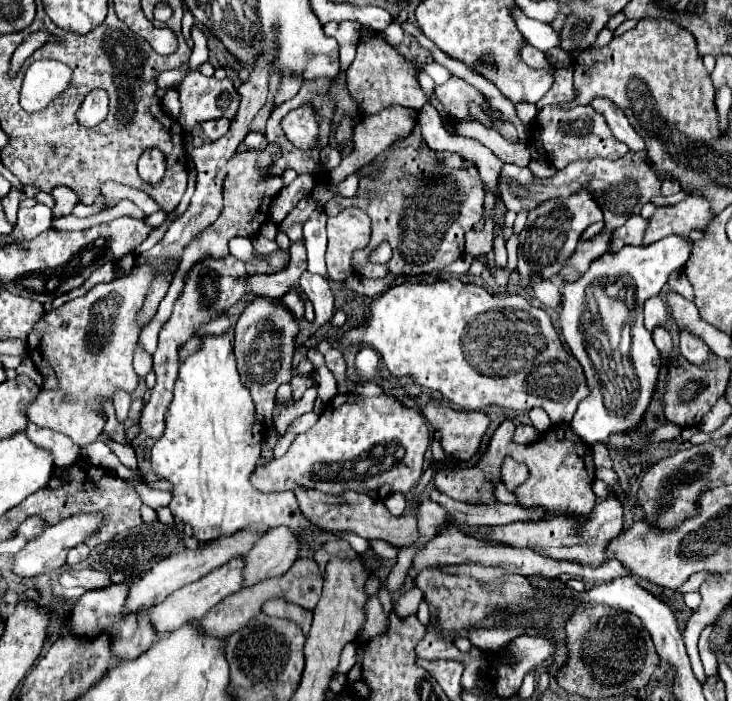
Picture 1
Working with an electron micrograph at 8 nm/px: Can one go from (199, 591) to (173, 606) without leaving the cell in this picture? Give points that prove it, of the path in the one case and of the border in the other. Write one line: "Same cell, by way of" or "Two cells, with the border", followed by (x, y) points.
Same cell, by way of (189, 603)

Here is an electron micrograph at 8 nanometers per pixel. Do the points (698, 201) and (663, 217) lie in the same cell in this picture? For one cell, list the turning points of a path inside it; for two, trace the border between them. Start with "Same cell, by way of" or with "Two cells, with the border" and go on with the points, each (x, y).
Same cell, by way of (679, 208)

